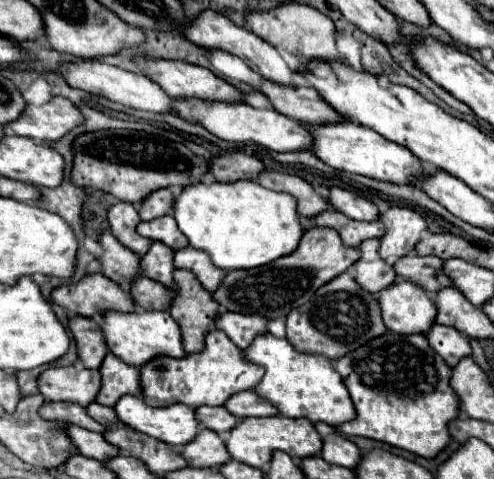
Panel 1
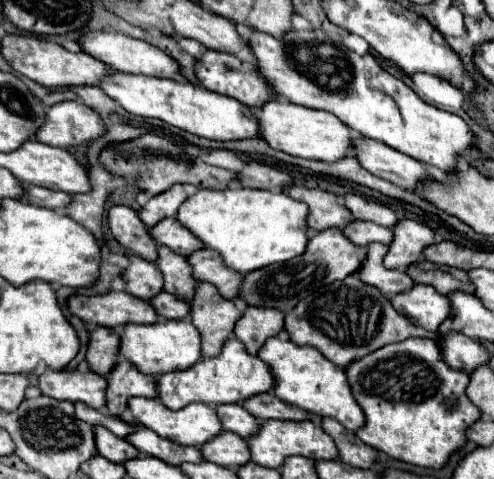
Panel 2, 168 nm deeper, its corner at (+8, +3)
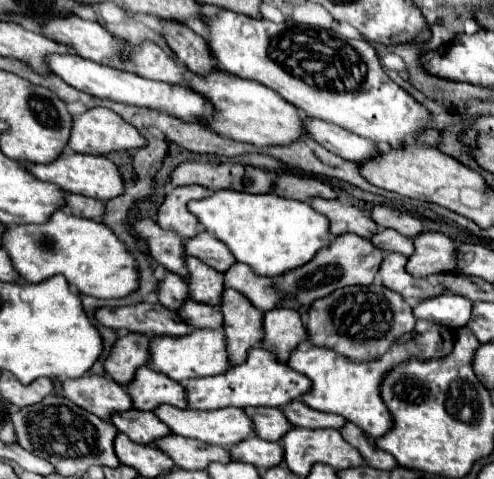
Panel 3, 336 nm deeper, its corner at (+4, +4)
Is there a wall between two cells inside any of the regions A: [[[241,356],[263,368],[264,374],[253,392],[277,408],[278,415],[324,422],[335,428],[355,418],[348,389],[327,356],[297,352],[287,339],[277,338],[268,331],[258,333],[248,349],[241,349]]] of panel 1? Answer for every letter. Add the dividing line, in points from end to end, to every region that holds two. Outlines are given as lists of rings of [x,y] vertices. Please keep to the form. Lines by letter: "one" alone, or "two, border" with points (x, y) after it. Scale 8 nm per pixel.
A: one

